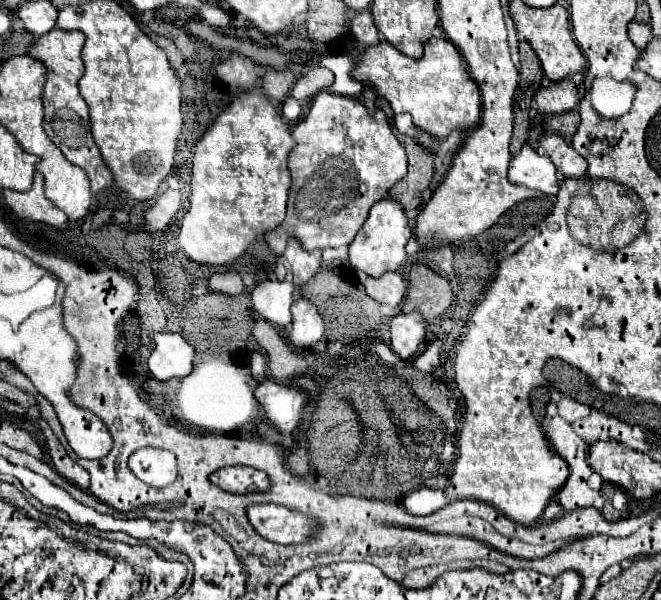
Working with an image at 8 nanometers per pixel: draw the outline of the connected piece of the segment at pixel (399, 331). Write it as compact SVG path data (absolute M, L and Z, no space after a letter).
M418 311L412 313L402 313L396 315L390 323L390 333L392 333L392 351L402 357L402 359L410 359L420 343L424 343L426 337L426 321Z

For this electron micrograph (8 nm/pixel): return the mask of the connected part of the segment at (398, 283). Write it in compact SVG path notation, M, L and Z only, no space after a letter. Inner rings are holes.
M388 271L382 277L366 277L364 281L364 289L366 293L382 303L382 305L390 305L390 307L398 307L402 303L404 291L406 291L406 283L402 279L400 273L396 271Z

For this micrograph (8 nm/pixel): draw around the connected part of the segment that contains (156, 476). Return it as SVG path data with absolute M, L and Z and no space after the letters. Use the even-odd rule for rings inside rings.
M144 447L128 459L130 471L152 487L166 487L176 479L176 457L170 451Z

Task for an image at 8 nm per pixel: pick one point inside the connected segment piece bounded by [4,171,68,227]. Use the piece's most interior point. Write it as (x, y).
(33, 204)

